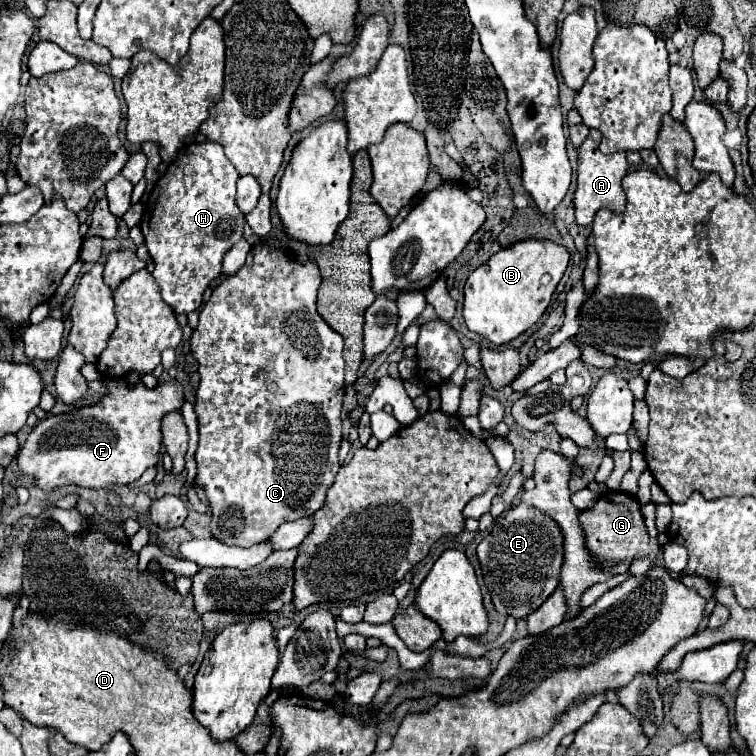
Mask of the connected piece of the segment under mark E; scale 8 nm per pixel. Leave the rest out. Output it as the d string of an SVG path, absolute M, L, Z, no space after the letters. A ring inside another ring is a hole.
M518 502L496 520L494 528L478 544L478 558L494 608L506 616L526 618L540 608L560 584L564 534L548 514L526 502Z

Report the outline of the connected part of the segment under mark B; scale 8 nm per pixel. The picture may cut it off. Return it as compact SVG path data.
M520 240L476 268L464 286L464 322L494 344L506 344L538 322L568 266L568 250L552 240Z

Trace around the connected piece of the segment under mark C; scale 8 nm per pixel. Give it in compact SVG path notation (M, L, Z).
M258 242L250 254L246 264L240 268L238 274L224 278L220 286L214 288L210 300L200 310L198 328L192 334L192 354L198 360L200 372L200 386L196 392L196 416L198 416L198 432L200 442L196 450L196 464L198 464L198 486L206 492L208 506L212 510L210 532L214 538L228 546L248 548L258 542L268 540L276 528L292 518L300 518L300 514L314 514L324 506L326 492L332 486L338 474L338 448L342 442L342 396L344 396L344 358L342 358L342 336L332 330L316 310L316 290L322 282L320 270L316 264L300 264L292 260L286 250L270 248L266 242Z

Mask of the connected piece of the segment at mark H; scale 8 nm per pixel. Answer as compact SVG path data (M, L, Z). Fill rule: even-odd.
M210 140L184 144L174 162L166 168L166 172L154 184L148 200L144 202L144 216L140 222L140 230L144 234L144 244L154 262L154 278L162 288L162 298L168 302L174 312L188 314L200 308L204 290L210 282L220 276L224 254L242 238L242 230L246 224L246 216L236 206L236 180L238 170L226 158L220 144Z

